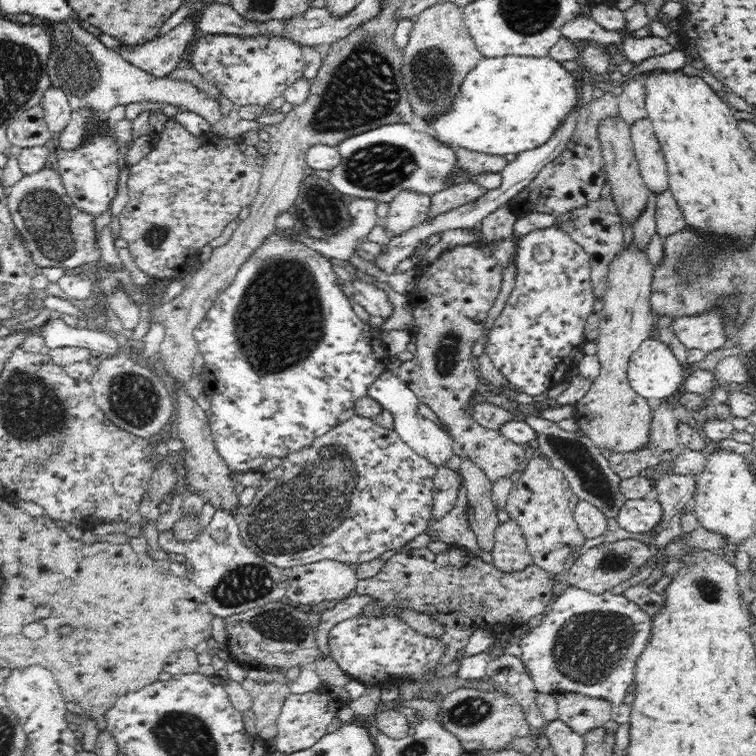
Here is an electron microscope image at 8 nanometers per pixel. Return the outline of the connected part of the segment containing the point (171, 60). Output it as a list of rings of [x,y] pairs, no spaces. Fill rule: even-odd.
[[[202,11],[188,15],[165,36],[144,45],[126,45],[118,52],[127,62],[157,78],[171,76],[178,66],[188,61],[200,14]]]

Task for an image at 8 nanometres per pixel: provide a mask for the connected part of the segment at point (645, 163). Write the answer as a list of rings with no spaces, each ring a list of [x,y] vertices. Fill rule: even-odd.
[[[640,118],[630,125],[630,130],[635,157],[647,188],[658,195],[668,191],[667,165],[651,120]]]

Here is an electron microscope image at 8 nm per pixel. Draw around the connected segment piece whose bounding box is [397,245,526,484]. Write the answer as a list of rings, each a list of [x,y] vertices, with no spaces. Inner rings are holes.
[[[458,245],[419,268],[416,278],[418,287],[408,298],[415,313],[417,351],[412,360],[402,362],[397,377],[414,391],[418,402],[427,404],[447,426],[454,456],[466,456],[476,463],[486,471],[492,484],[502,476],[515,477],[526,462],[524,446],[513,443],[499,431],[484,428],[465,413],[474,392],[483,386],[472,363],[472,346],[482,340],[485,320],[500,292],[500,264],[476,246]]]

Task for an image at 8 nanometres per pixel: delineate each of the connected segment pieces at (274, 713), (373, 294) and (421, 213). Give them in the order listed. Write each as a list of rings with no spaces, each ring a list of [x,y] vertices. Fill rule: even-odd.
[[[246,677],[241,685],[251,697],[257,735],[262,739],[273,738],[277,734],[277,718],[286,696],[291,693],[291,685],[284,683],[281,677],[272,682],[256,682]]]
[[[355,278],[353,282],[339,282],[344,295],[356,302],[371,316],[379,316],[383,319],[389,319],[394,314],[394,308],[388,299],[387,292],[377,288],[368,279]]]
[[[401,190],[390,202],[388,214],[382,221],[390,237],[424,222],[430,212],[431,195]]]

